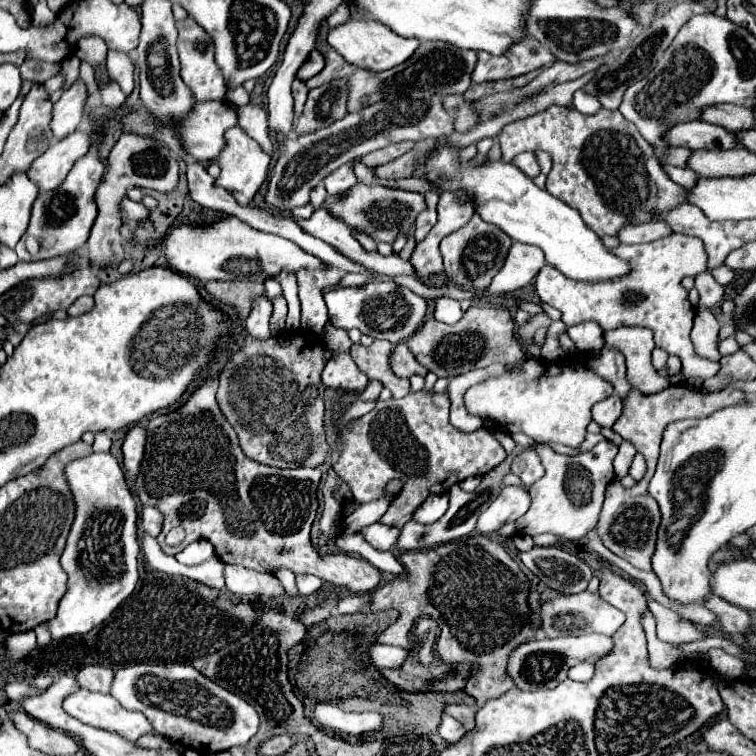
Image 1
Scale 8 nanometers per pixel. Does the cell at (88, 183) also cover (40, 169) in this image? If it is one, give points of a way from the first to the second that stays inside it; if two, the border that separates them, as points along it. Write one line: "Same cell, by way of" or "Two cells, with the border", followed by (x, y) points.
Two cells, with the border (40, 193), (53, 191), (61, 187), (70, 171), (74, 168), (74, 165), (78, 162), (78, 159), (88, 154), (93, 143), (90, 131)

